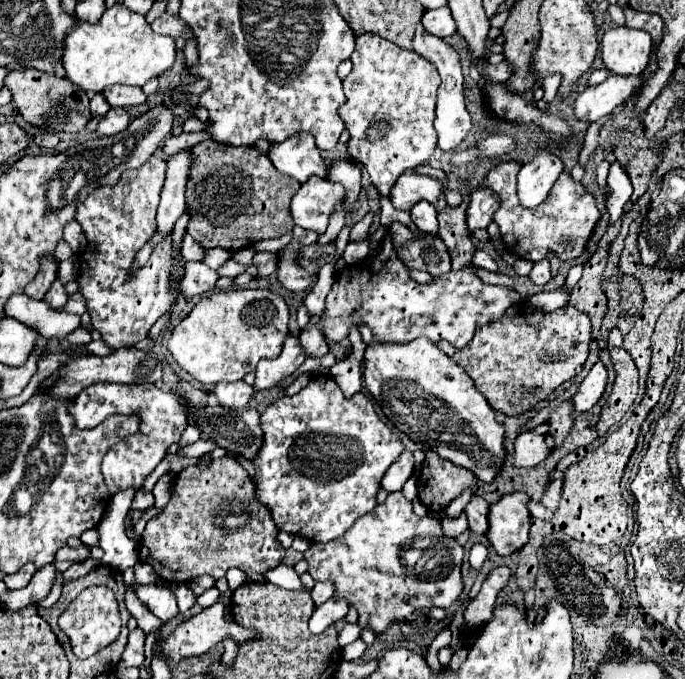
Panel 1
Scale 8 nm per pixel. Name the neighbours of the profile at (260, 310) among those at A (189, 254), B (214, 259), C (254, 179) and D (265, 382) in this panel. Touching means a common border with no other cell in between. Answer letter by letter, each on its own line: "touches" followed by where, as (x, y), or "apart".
A: apart
B: apart
C: apart
D: touches (277, 354)

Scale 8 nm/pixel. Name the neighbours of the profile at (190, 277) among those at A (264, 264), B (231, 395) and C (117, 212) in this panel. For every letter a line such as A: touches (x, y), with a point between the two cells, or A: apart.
A: apart
B: apart
C: touches (182, 277)

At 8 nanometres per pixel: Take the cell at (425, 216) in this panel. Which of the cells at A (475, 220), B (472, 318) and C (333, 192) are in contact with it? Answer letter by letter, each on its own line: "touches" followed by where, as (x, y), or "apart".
A: apart
B: apart
C: apart

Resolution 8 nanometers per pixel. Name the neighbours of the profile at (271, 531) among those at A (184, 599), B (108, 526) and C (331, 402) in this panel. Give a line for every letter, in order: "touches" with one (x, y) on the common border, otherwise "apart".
A: touches (178, 583)
B: touches (137, 550)
C: touches (266, 508)

